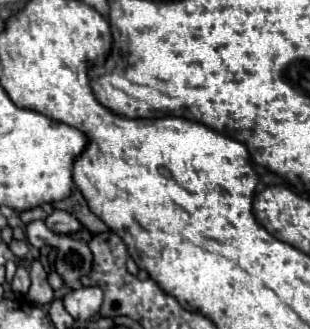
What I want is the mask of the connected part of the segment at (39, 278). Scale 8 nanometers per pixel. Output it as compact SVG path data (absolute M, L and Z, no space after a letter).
M34 261L32 267L30 267L30 277L32 277L32 287L28 291L28 297L38 303L38 305L46 305L54 299L54 293L52 293L52 287L48 285L48 273L46 269L42 267L40 261Z

